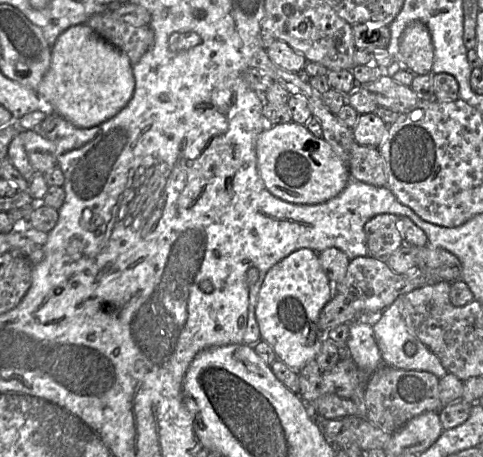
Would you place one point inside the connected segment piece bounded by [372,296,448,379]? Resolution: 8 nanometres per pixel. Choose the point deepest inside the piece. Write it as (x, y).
(399, 348)

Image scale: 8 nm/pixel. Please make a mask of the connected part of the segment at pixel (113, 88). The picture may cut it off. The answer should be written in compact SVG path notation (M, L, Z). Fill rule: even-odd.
M77 24L70 26L58 36L54 46L52 47L51 62L49 69L45 73L35 92L42 100L42 106L47 107L54 114L63 117L64 119L68 120L73 125L79 128L91 128L100 125L103 122L116 116L129 103L129 101L133 96L134 89L135 89L135 79L133 75L133 66L130 63L128 57L119 49L117 49L115 46L113 46L111 43L107 42L105 39L99 36L86 24Z

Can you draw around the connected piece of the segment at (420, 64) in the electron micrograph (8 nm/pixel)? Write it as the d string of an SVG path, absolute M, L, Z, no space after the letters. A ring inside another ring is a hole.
M414 21L404 30L400 51L406 68L414 75L432 72L434 47L427 26L421 21Z

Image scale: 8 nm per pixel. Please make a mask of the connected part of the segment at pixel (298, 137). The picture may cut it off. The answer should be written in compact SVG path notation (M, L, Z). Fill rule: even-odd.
M290 123L266 126L255 142L255 158L261 180L275 197L291 204L314 205L326 202L339 195L350 181L347 164L333 151L322 137L314 136L303 124Z

